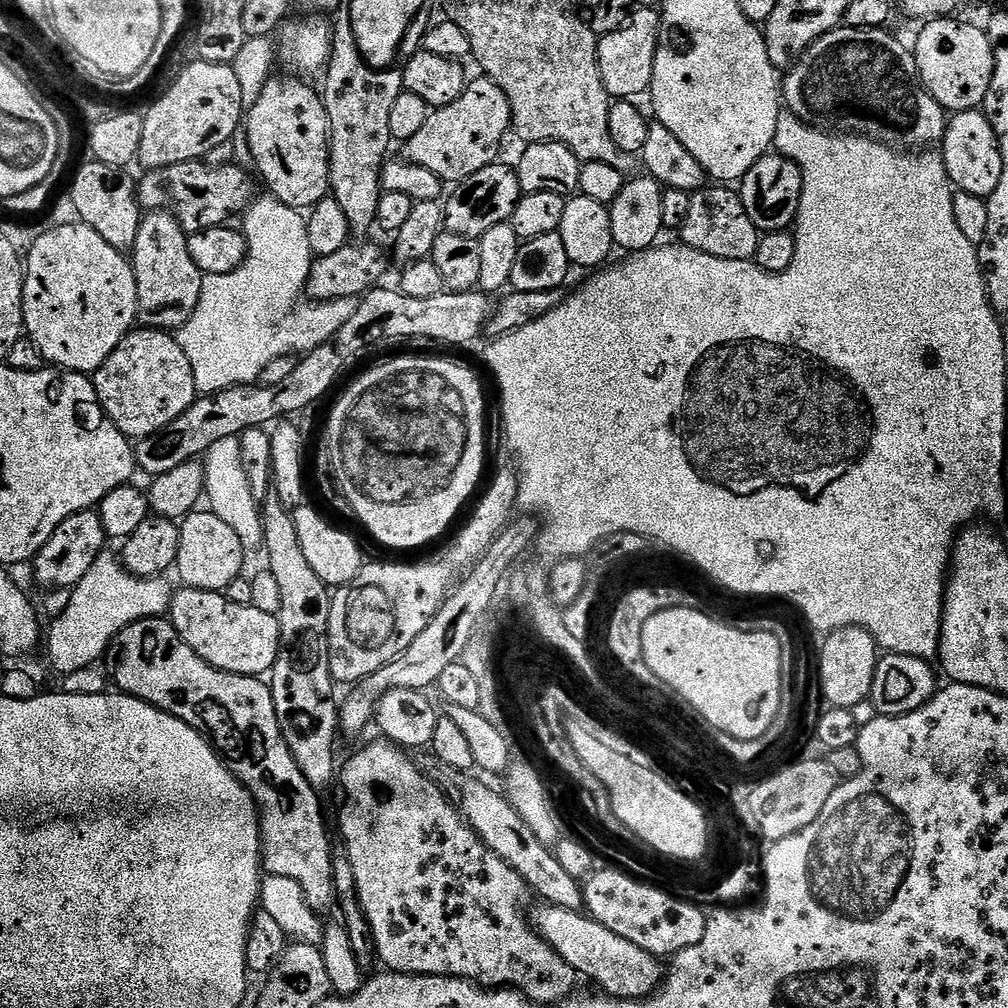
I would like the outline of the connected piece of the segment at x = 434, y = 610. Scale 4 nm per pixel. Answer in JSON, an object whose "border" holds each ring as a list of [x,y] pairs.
{"border":[[[515,467],[504,468],[492,480],[488,493],[480,500],[476,513],[468,520],[468,525],[456,536],[452,544],[452,560],[436,560],[433,564],[372,564],[365,563],[360,573],[348,584],[341,584],[332,592],[332,605],[330,606],[330,630],[328,641],[330,642],[330,670],[332,679],[337,685],[355,686],[364,680],[374,670],[382,670],[386,662],[394,662],[422,630],[438,614],[438,610],[444,605],[450,589],[453,587],[452,579],[459,568],[467,569],[475,565],[487,552],[488,547],[496,541],[496,537],[508,527],[513,519],[512,507],[515,509],[520,495],[520,478]]]}

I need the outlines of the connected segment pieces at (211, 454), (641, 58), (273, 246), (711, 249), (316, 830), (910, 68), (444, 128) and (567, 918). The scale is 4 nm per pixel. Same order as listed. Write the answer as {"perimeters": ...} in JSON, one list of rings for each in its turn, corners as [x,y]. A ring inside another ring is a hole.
{"perimeters":[[[[239,437],[224,438],[219,442],[214,442],[204,456],[204,487],[207,503],[210,511],[218,514],[222,522],[226,522],[234,529],[234,534],[238,534],[238,542],[245,546],[263,545],[264,531],[262,530],[261,501],[254,498],[251,493],[251,484],[247,480],[244,464],[242,464],[241,442]]],[[[637,7],[624,24],[618,26],[618,30],[603,33],[597,39],[600,73],[609,97],[640,98],[636,96],[642,95],[643,92],[645,95],[651,89],[654,58],[656,47],[660,44],[661,31],[660,12],[654,8]]],[[[262,196],[253,199],[252,205],[242,216],[242,231],[244,240],[248,243],[246,258],[238,266],[238,270],[230,270],[230,274],[205,276],[194,314],[190,314],[188,321],[174,332],[178,346],[182,346],[194,370],[196,390],[201,395],[221,392],[234,385],[257,383],[262,370],[266,370],[270,362],[283,356],[307,354],[323,344],[335,341],[342,326],[346,326],[346,322],[354,318],[356,300],[342,298],[309,302],[306,299],[314,257],[310,250],[305,213],[301,209],[286,206],[277,196]]],[[[705,186],[692,193],[690,214],[678,230],[678,236],[694,250],[711,256],[727,256],[730,260],[752,260],[759,248],[762,234],[750,222],[746,206],[742,206],[739,195],[728,186]]],[[[161,619],[159,624],[160,628],[133,626],[122,630],[108,647],[108,672],[112,675],[113,682],[120,687],[117,689],[123,695],[138,698],[207,735],[212,747],[219,752],[221,760],[256,799],[256,807],[261,814],[260,846],[263,871],[272,878],[298,882],[311,908],[321,914],[327,913],[327,908],[337,903],[332,877],[334,841],[328,833],[328,824],[324,821],[324,808],[320,805],[319,798],[321,795],[317,789],[310,786],[310,782],[306,782],[302,770],[298,770],[298,762],[294,762],[290,754],[290,746],[282,734],[278,714],[274,710],[271,687],[258,676],[243,676],[218,670],[210,662],[198,658],[198,654],[194,654],[194,650],[190,650],[190,646],[182,642],[171,619]]],[[[841,26],[834,29],[830,34],[818,38],[807,50],[800,55],[800,59],[787,69],[786,75],[782,80],[782,100],[786,105],[787,111],[795,116],[797,121],[806,122],[814,128],[823,128],[831,130],[836,134],[848,134],[853,136],[871,136],[880,141],[882,144],[895,146],[900,150],[928,150],[933,146],[939,145],[944,139],[944,131],[948,128],[950,119],[949,113],[944,111],[944,107],[938,103],[924,88],[923,82],[918,74],[916,58],[911,47],[908,48],[896,36],[888,33],[887,27],[882,28],[850,28]]],[[[487,76],[469,79],[462,94],[454,102],[431,109],[414,138],[403,141],[403,159],[414,166],[423,166],[430,174],[438,174],[445,185],[455,186],[478,174],[486,166],[497,163],[500,143],[512,127],[512,111],[506,94]]],[[[541,903],[536,913],[531,913],[530,920],[540,937],[553,948],[572,969],[581,977],[593,980],[601,993],[617,1000],[642,1000],[652,995],[660,987],[666,972],[661,961],[652,956],[642,946],[634,946],[634,942],[626,942],[614,934],[614,930],[606,930],[597,920],[583,911],[564,910],[562,906]]]]}

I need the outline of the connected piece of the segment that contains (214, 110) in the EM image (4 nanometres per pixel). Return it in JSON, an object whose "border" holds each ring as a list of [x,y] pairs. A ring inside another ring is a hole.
{"border":[[[202,59],[195,63],[173,82],[172,89],[144,116],[138,160],[141,165],[145,164],[145,169],[204,160],[215,148],[222,147],[228,139],[229,143],[241,131],[246,109],[231,64],[215,64]]]}

